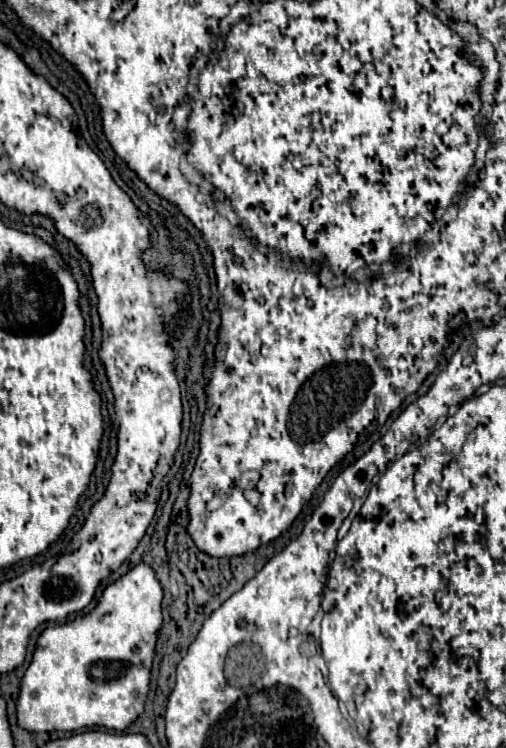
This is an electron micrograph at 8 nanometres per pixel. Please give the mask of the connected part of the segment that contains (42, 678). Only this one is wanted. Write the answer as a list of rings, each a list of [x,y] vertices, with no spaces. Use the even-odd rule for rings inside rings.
[[[140,562],[116,582],[106,586],[98,604],[88,614],[42,630],[36,640],[32,662],[20,682],[16,700],[18,726],[28,732],[70,732],[94,726],[120,732],[128,728],[140,716],[148,694],[156,632],[162,624],[160,600],[162,586],[156,580],[154,570]]]

